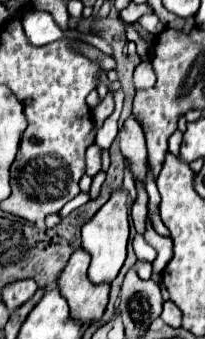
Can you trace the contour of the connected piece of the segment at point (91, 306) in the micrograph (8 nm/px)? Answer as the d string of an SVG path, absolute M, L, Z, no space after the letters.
M82 247L76 249L58 279L60 293L68 301L72 317L84 323L98 321L102 317L110 293L110 283L94 285L92 281L88 281L88 261L90 255Z

